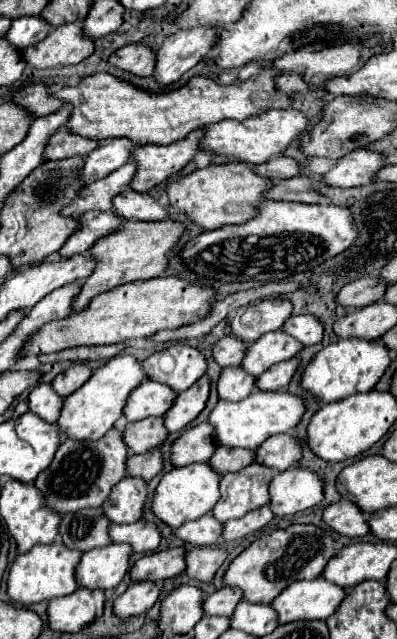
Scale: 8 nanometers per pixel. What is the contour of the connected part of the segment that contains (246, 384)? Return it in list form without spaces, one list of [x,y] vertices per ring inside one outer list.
[[[224,368],[218,378],[218,398],[238,402],[254,390],[256,378],[246,374],[242,368]]]

